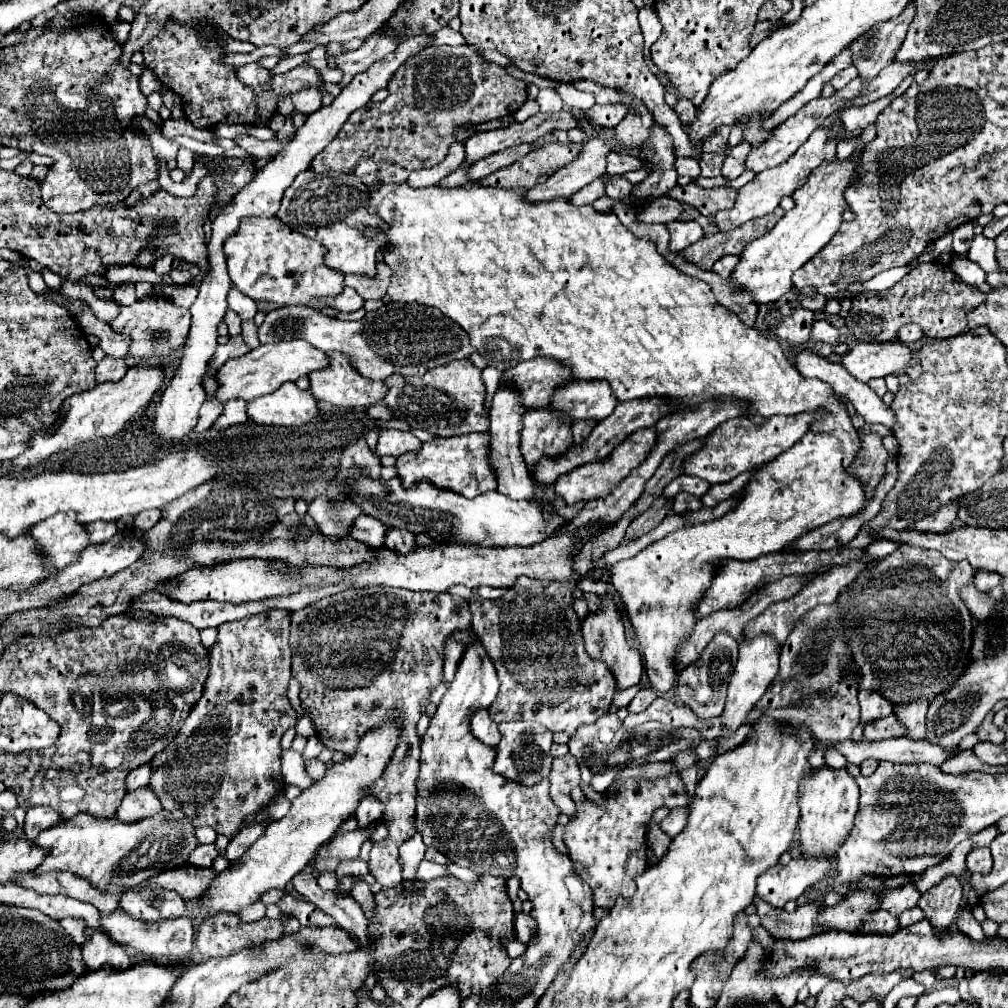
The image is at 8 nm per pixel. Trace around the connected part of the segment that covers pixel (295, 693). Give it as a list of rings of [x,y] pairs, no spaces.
[[[291,677],[289,681],[287,696],[288,699],[290,700],[290,703],[292,704],[292,707],[297,712],[297,722],[298,720],[300,720],[300,718],[302,718],[302,708],[300,704],[299,693],[300,693],[299,682],[294,677]]]

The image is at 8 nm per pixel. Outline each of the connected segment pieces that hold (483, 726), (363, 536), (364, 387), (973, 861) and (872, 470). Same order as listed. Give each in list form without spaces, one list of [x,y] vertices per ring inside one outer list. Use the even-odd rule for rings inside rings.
[[[478,710],[478,712],[474,714],[472,722],[470,722],[470,728],[472,728],[472,734],[474,734],[480,742],[484,742],[486,746],[490,746],[490,748],[496,748],[498,742],[500,742],[500,738],[502,738],[502,736],[500,736],[500,730],[498,730],[498,726],[492,722],[488,710]]]
[[[362,514],[354,520],[354,526],[350,530],[350,536],[368,544],[368,546],[384,546],[384,540],[386,540],[386,532],[390,528],[388,526],[382,526],[382,522],[378,522],[376,518],[370,518],[368,514]]]
[[[330,352],[330,366],[314,372],[314,374],[308,374],[310,378],[310,392],[316,400],[320,402],[326,402],[330,406],[342,406],[342,408],[358,408],[358,406],[372,406],[372,404],[378,404],[382,402],[384,394],[386,394],[386,386],[382,380],[368,380],[368,378],[362,378],[348,362],[348,356],[346,354],[340,354],[340,352]]]
[[[974,848],[968,854],[968,870],[970,872],[978,872],[978,874],[988,874],[992,870],[992,854],[990,848]]]
[[[860,428],[858,434],[862,440],[862,450],[858,452],[858,460],[852,462],[850,474],[854,474],[866,486],[866,502],[864,502],[866,508],[868,502],[874,498],[876,486],[886,472],[888,450],[882,444],[882,436],[874,432],[866,432],[864,428]]]

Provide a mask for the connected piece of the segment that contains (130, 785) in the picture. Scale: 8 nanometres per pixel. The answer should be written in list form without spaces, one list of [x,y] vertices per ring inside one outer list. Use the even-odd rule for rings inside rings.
[[[144,764],[144,766],[136,768],[132,774],[128,774],[126,790],[136,790],[138,786],[148,786],[148,780],[150,780],[150,764]]]

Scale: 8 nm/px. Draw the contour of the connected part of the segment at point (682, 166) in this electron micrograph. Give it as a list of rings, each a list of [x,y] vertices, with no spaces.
[[[676,158],[676,172],[678,176],[690,176],[696,179],[700,173],[700,166],[696,158]]]

